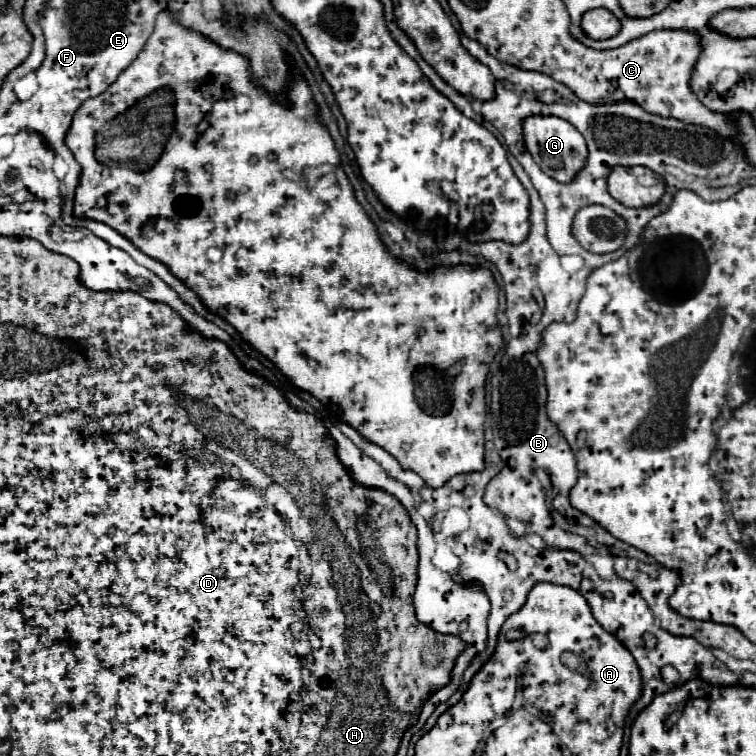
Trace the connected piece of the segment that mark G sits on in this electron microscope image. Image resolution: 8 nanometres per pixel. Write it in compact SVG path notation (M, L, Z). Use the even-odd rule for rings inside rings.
M529 115L523 119L523 139L525 147L531 153L533 161L553 179L557 181L571 181L577 171L583 169L587 147L583 135L565 119L555 115Z

